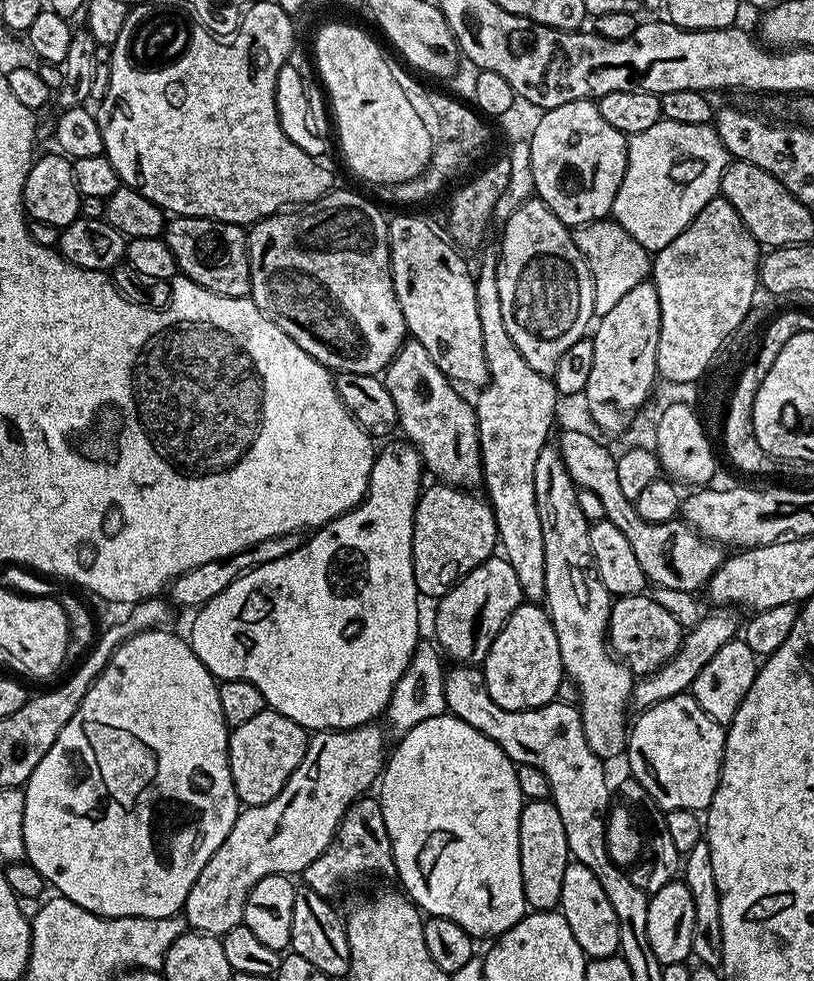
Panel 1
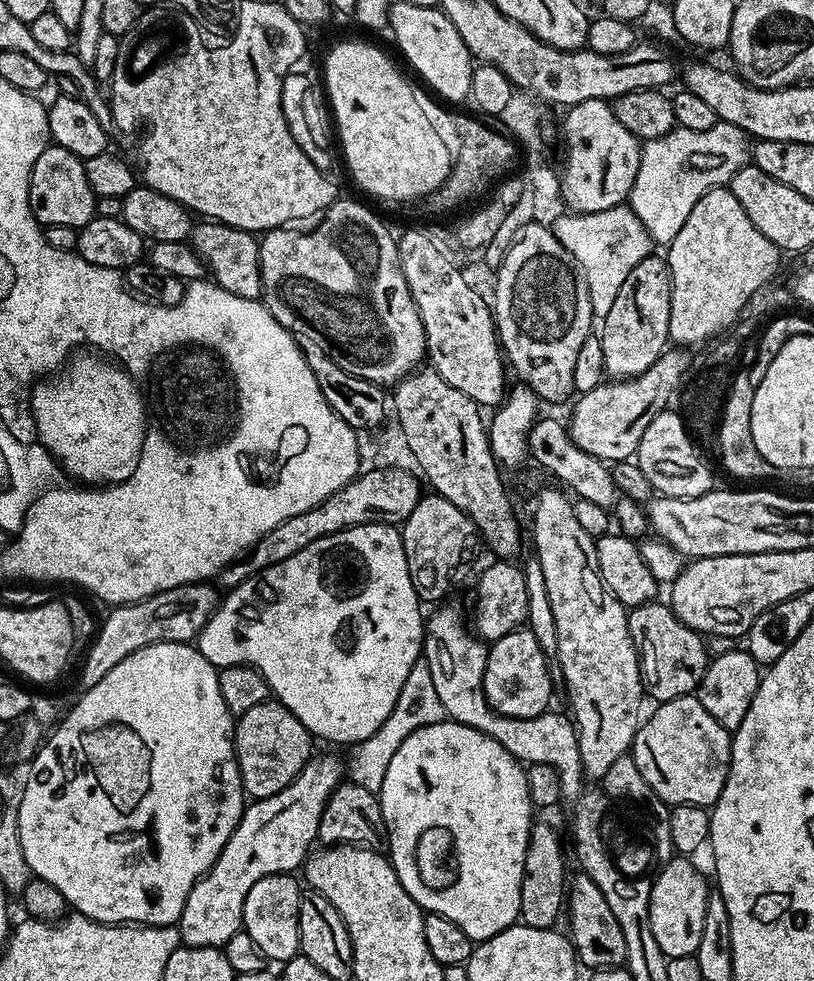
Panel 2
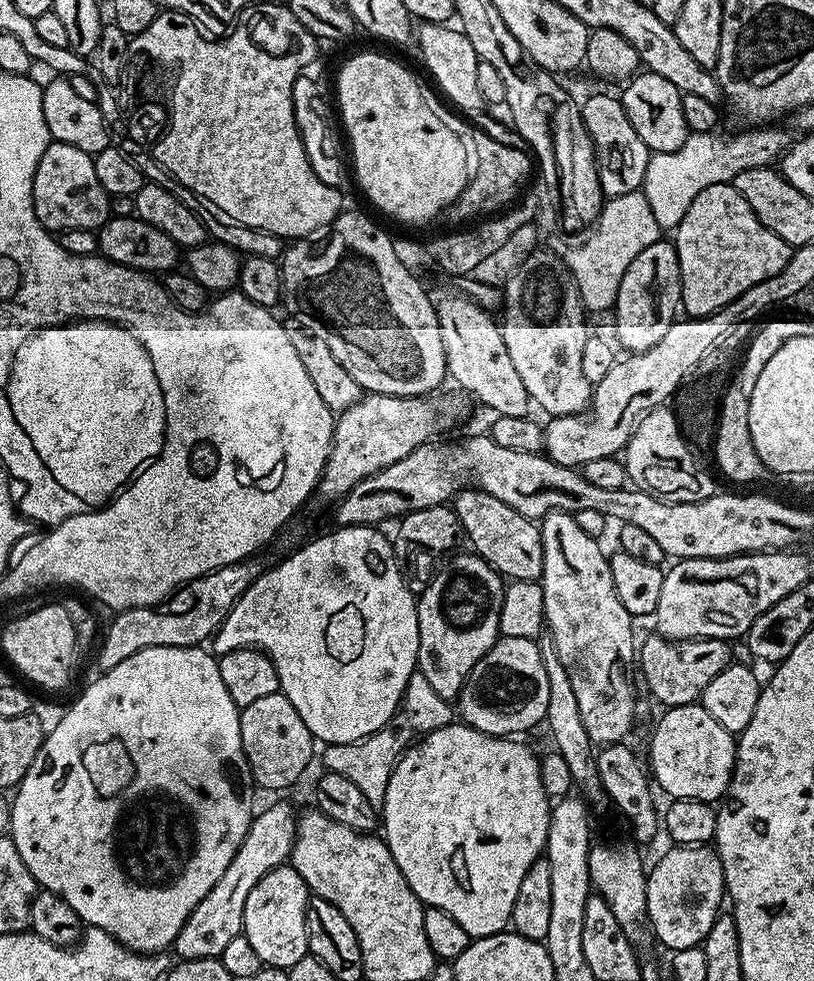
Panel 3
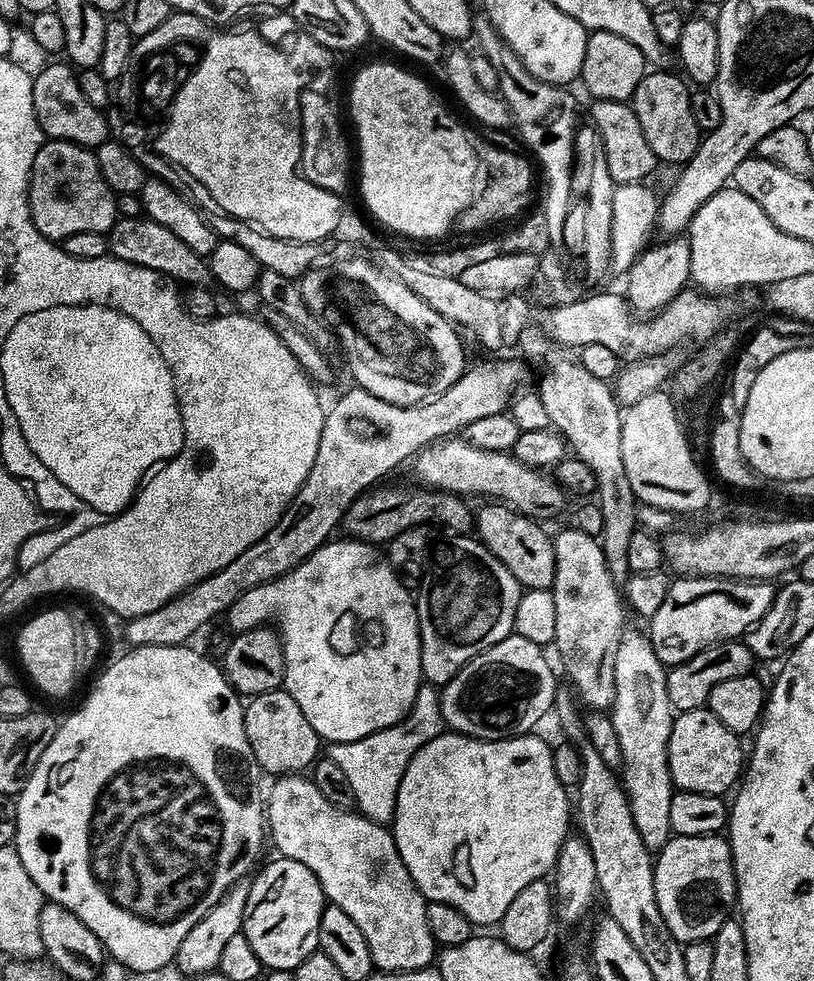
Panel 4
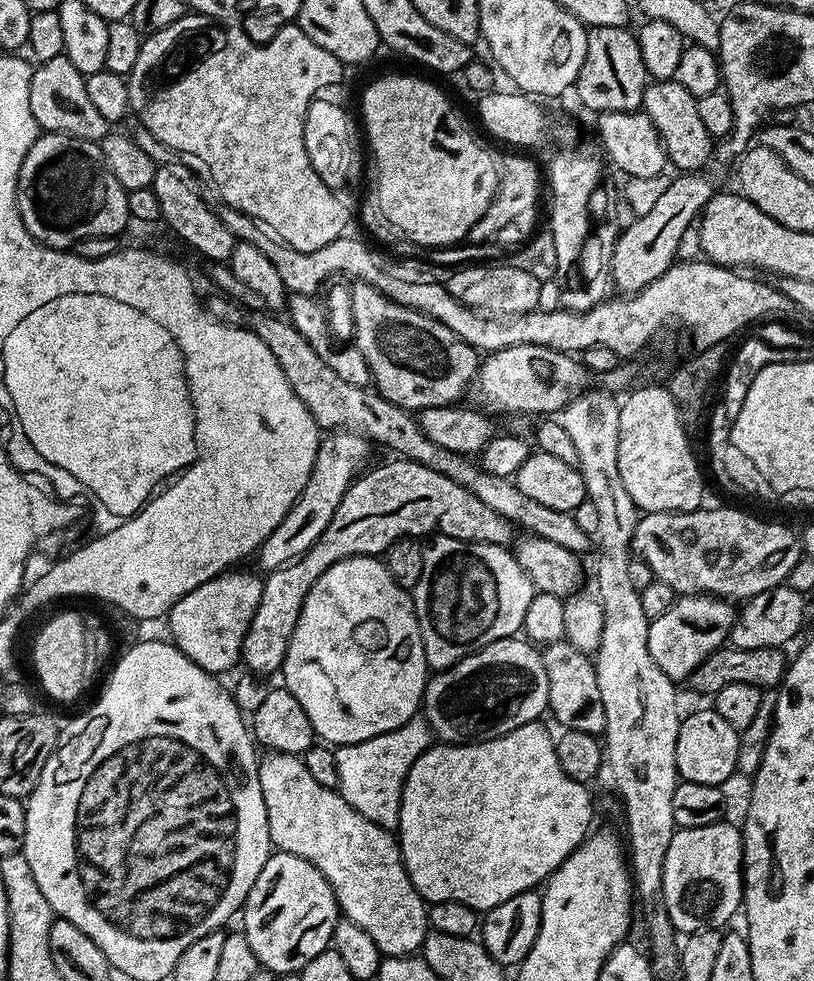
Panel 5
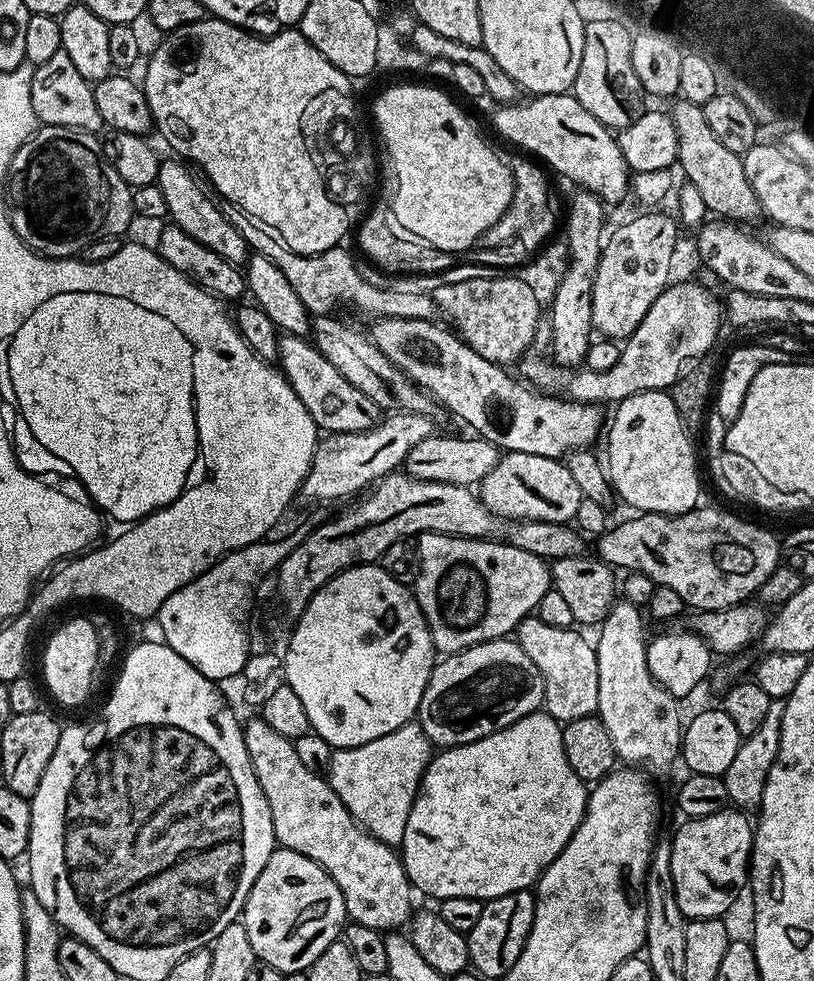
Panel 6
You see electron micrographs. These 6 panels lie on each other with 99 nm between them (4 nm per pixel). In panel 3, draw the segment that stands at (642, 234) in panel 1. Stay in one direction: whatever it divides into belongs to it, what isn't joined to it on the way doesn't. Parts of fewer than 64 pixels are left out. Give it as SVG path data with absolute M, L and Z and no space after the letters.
M752 126L749 132L740 132L732 137L720 136L716 132L693 132L686 138L686 142L682 142L682 146L678 146L678 150L651 153L642 191L646 202L650 202L650 210L654 212L658 226L662 230L675 230L682 222L686 210L690 210L690 202L694 202L694 198L698 198L706 186L731 184L738 174L742 174L742 170L773 167L788 151L790 137L782 129L772 127L776 126Z

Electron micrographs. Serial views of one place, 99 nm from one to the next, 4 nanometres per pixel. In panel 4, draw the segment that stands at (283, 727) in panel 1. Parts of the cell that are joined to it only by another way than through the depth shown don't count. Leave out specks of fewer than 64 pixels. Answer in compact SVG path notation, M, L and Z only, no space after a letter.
M283 690L251 697L244 704L244 725L250 750L254 750L254 758L260 771L267 775L269 772L269 777L303 773L311 769L321 755L320 736L314 730L314 726L306 722L306 714L302 714L298 702L294 702L294 698Z

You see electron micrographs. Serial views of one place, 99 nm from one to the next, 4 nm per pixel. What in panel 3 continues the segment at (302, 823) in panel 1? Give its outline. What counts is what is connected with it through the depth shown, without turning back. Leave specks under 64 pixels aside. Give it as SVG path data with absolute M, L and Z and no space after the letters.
M272 804L265 812L255 813L242 846L238 846L230 866L226 866L226 874L214 882L214 890L210 890L210 894L194 906L190 918L186 918L182 930L178 930L174 952L180 960L219 958L228 943L243 933L246 898L250 898L250 890L258 886L267 872L281 867L291 857L296 841L297 819L297 813L292 813L288 804Z

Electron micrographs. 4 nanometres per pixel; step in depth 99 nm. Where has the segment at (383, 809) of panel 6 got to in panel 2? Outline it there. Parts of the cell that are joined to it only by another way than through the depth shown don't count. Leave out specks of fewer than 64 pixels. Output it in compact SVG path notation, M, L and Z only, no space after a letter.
M423 658L417 660L416 665L410 670L406 682L402 685L402 694L398 694L398 702L394 702L394 710L390 710L390 718L370 734L370 738L361 740L359 744L351 745L352 752L346 756L346 776L349 781L364 787L374 793L379 793L382 778L386 778L386 766L394 759L394 750L414 734L422 726L430 726L445 720L444 707L438 699L434 681L430 675L430 666Z

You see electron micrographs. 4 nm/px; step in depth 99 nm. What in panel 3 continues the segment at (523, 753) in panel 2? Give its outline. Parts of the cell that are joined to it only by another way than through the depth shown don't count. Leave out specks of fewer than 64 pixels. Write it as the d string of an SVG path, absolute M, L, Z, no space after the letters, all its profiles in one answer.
M467 554L452 560L433 575L416 601L418 610L418 658L416 667L426 674L430 686L446 701L460 695L468 675L500 636L500 615L504 601L505 577L481 556Z

